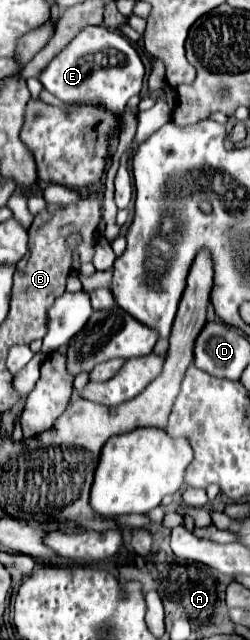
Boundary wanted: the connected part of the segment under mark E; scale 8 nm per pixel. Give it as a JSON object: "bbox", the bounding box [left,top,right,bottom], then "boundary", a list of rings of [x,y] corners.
{"bbox":[40,25,146,115],"boundary":[[[92,25],[80,29],[80,33],[42,69],[40,83],[44,85],[44,91],[40,93],[40,99],[62,107],[64,103],[98,103],[120,115],[126,103],[132,107],[140,103],[140,97],[132,95],[140,93],[144,85],[144,73],[146,71],[136,49],[122,33],[110,31],[104,25]]]}

